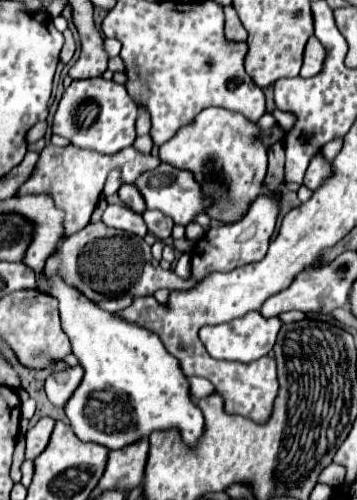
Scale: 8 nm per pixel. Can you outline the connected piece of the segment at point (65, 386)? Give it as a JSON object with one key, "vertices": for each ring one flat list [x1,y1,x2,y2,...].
{"vertices":[[80,365,70,367,66,371,60,371,60,373,52,373,46,379,46,395,48,395,48,399,56,407,64,407,66,401,72,397,72,393,78,389,82,377,84,377,84,369]]}

